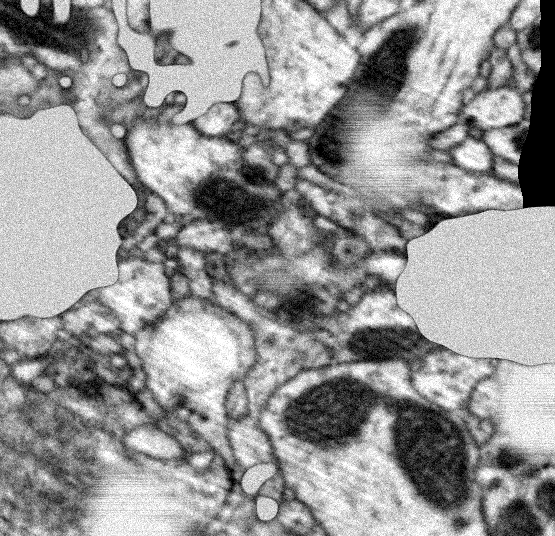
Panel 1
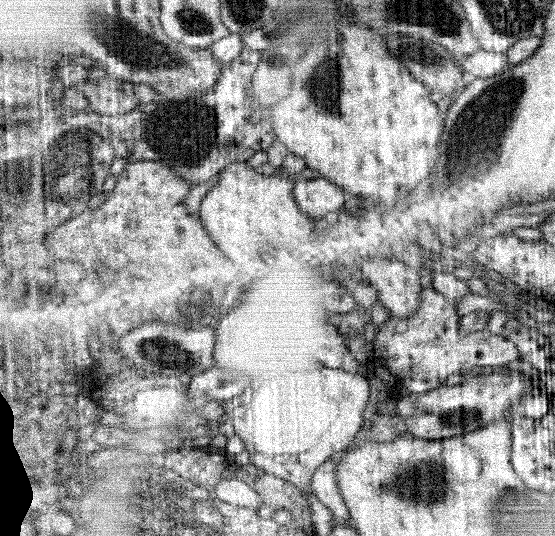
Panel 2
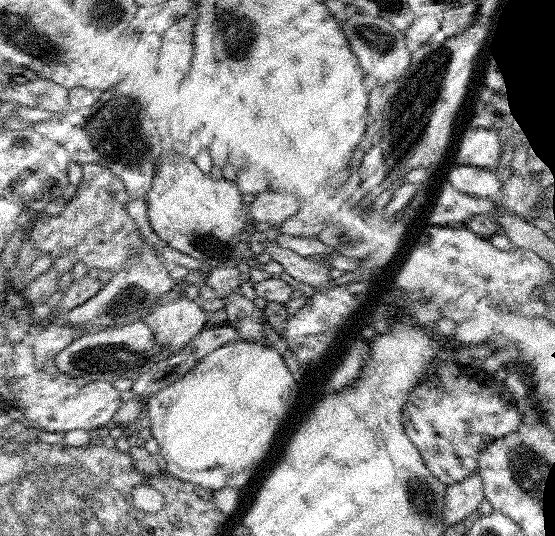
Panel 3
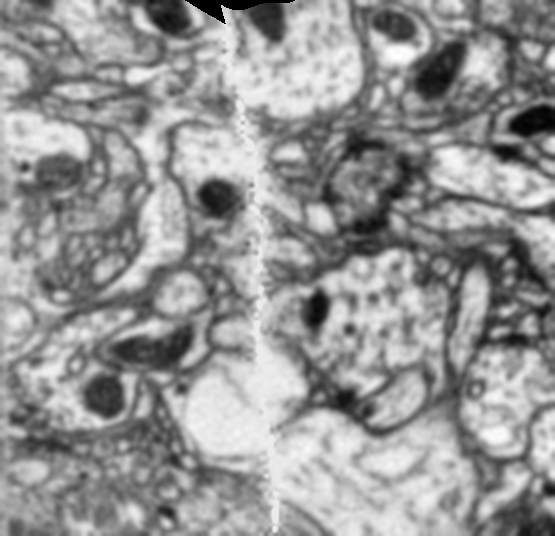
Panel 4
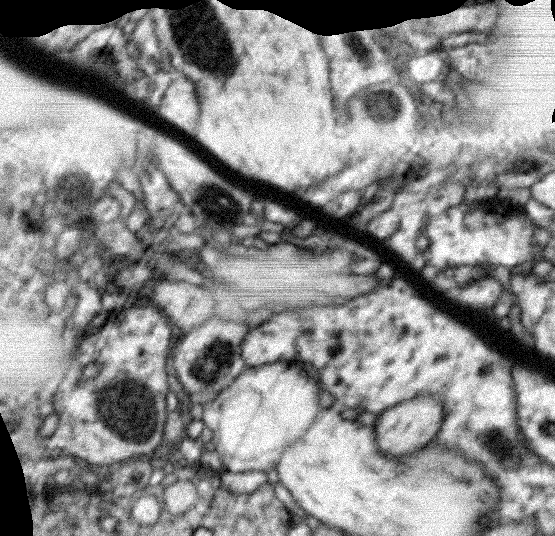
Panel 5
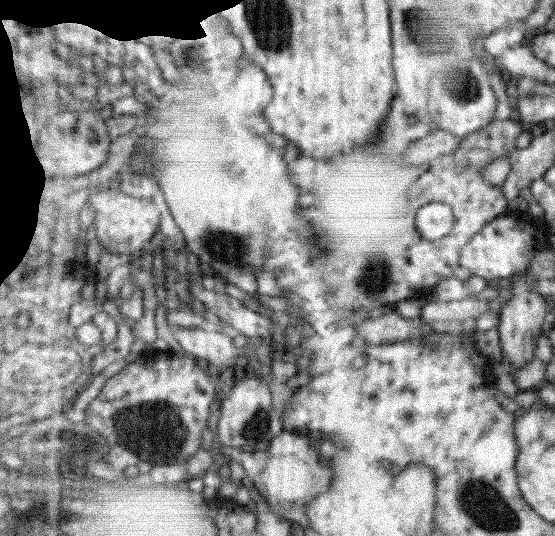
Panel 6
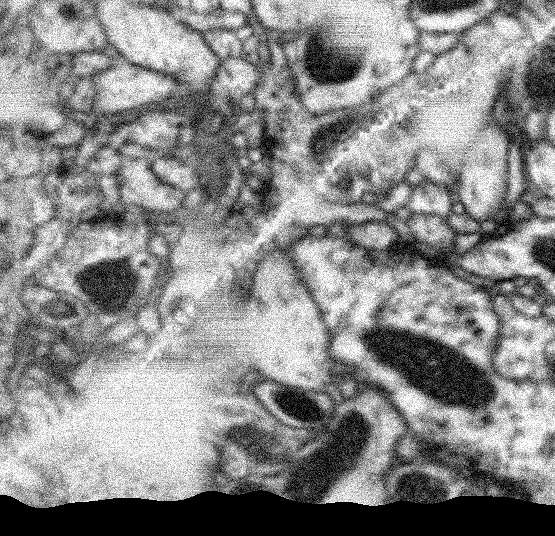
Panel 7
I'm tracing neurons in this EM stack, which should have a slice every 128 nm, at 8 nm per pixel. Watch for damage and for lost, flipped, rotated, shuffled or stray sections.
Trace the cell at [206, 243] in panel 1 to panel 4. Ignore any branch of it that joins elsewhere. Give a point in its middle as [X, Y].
[290, 251]

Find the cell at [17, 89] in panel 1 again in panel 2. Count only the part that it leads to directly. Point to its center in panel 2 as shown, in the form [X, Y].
[112, 97]

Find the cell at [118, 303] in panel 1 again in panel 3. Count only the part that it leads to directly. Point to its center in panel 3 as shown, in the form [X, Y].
[181, 320]

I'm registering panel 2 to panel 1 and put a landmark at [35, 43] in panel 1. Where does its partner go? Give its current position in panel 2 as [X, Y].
[146, 73]

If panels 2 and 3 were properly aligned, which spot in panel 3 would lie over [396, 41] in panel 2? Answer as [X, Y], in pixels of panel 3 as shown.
[330, 15]

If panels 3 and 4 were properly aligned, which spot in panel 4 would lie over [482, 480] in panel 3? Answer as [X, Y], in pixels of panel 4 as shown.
[535, 450]

